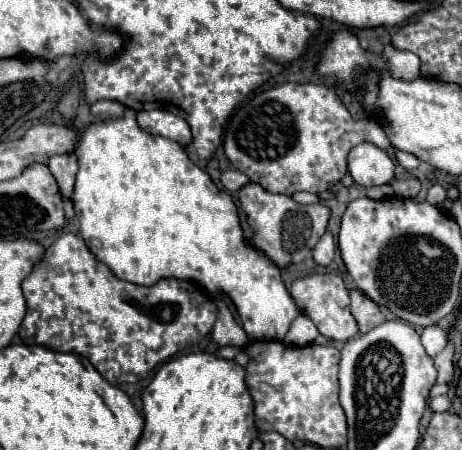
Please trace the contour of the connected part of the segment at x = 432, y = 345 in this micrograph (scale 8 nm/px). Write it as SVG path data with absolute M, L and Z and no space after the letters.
M430 325L422 333L422 345L430 357L436 357L446 347L446 329L440 325Z

